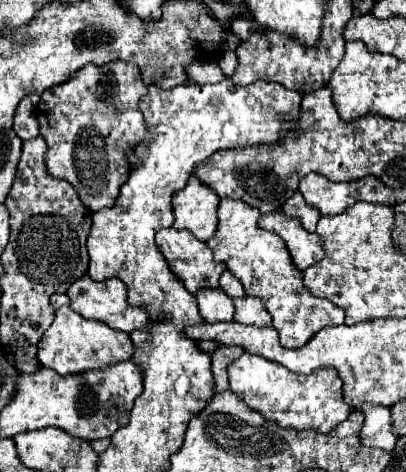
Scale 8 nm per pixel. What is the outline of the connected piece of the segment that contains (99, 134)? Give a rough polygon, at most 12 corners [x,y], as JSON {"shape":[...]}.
{"shape":[[87,65],[35,105],[45,167],[113,207],[143,143],[139,69]]}

